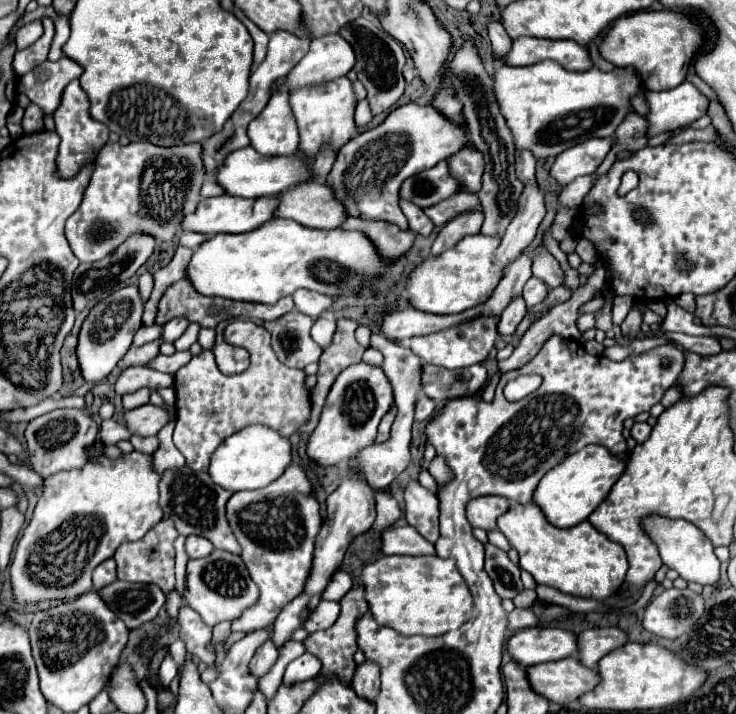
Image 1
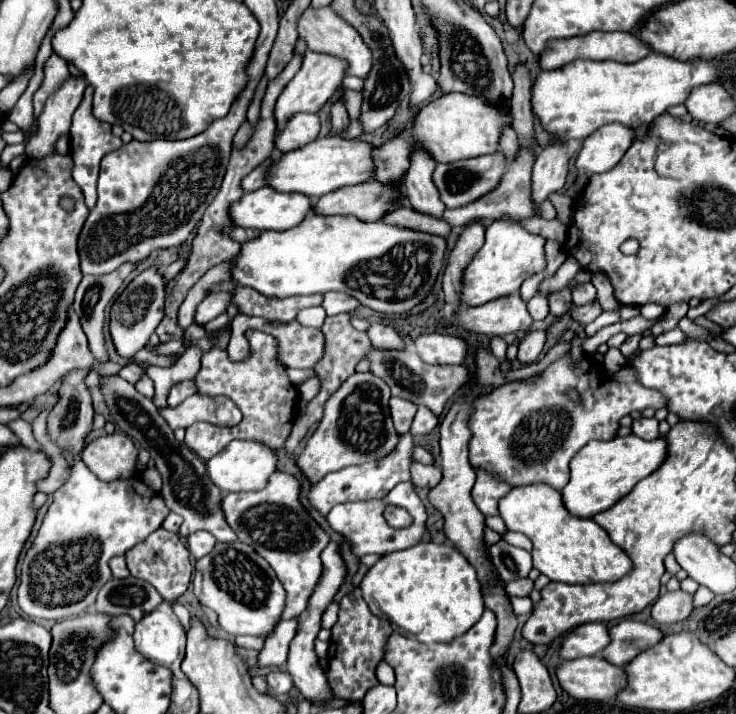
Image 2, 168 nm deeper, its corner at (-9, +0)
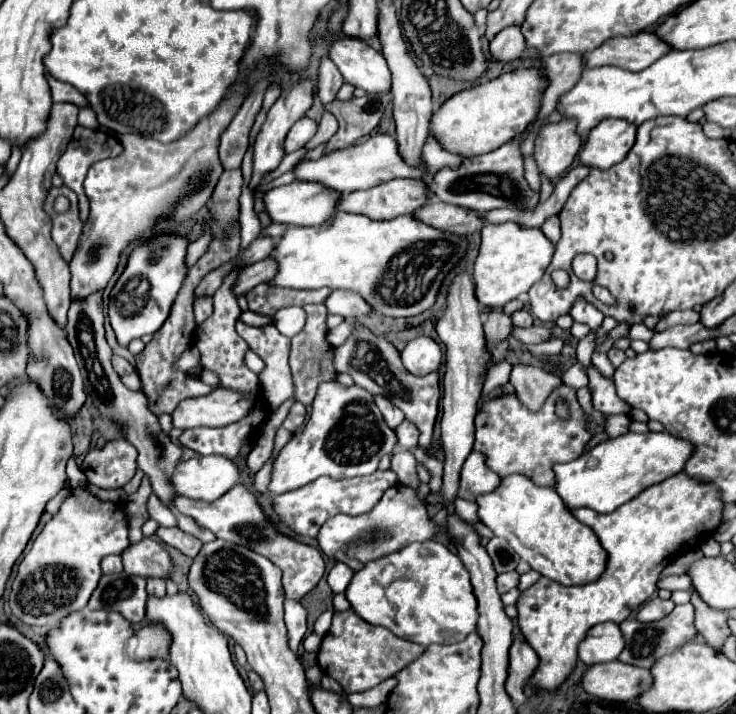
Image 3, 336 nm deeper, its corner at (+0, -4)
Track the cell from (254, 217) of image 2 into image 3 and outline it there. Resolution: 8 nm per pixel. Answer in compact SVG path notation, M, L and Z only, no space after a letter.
M294 181L294 183L290 183L290 185L276 187L276 189L268 191L268 193L264 195L264 201L266 201L266 211L270 213L272 221L304 227L304 225L320 225L320 223L324 223L326 219L330 219L330 215L336 213L340 195L342 195L342 193L332 191L332 189L324 187L322 183Z

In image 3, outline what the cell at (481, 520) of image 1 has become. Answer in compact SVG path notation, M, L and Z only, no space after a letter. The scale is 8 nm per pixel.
M472 451L460 471L460 489L458 497L474 499L482 493L494 491L500 477L486 465L486 457L478 451Z

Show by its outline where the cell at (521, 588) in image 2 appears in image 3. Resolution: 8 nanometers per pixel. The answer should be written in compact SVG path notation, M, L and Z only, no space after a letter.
M508 571L508 573L500 573L496 583L498 583L498 593L506 593L512 587L518 587L518 573L516 571Z

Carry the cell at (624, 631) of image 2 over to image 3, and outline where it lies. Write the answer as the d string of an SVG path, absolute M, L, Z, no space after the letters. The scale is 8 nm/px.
M690 603L676 605L670 615L666 615L664 619L654 621L654 623L640 623L640 621L628 619L620 625L620 629L624 631L624 639L626 639L626 647L620 653L620 661L636 665L636 667L652 667L658 659L676 653L682 645L692 643L698 635L696 627L694 627L694 607Z

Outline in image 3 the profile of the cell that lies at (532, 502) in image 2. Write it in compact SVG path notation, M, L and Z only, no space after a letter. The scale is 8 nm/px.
M508 475L500 479L496 491L476 497L480 521L504 537L512 549L530 563L540 575L562 585L584 585L598 579L606 567L606 551L596 533L580 523L554 487L540 487L524 475Z

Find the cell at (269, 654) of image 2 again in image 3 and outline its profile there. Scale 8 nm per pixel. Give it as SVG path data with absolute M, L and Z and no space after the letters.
M296 599L284 601L284 621L288 623L288 637L292 651L298 651L302 637L306 635L306 609Z

